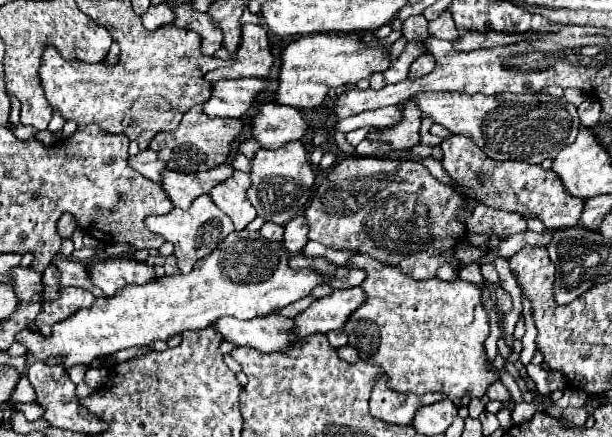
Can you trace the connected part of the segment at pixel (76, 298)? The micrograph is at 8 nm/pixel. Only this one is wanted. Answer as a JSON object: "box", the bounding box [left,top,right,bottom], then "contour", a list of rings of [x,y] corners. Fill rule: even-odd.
{"box":[36,287,94,335],"contour":[[[62,287],[62,295],[54,301],[44,301],[42,311],[36,317],[36,327],[42,335],[52,331],[52,325],[70,317],[74,311],[82,307],[90,307],[94,303],[94,295],[80,287]]]}

